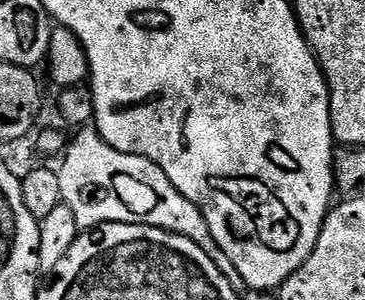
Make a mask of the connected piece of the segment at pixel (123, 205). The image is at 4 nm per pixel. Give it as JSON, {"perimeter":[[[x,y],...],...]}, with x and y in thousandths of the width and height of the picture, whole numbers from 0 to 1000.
{"perimeter":[[[230,423],[211,443],[219,447],[184,473],[170,510],[167,533],[173,530],[173,537],[167,550],[159,550],[156,577],[162,623],[170,633],[167,673],[192,690],[203,710],[219,770],[260,763],[266,750],[290,740],[359,737],[386,750],[419,750],[542,810],[542,823],[564,833],[575,863],[586,863],[586,877],[611,910],[647,917],[652,887],[644,883],[641,863],[630,863],[630,850],[619,850],[619,837],[608,837],[608,823],[597,823],[597,797],[586,797],[586,783],[575,777],[575,743],[564,743],[548,693],[532,677],[521,677],[521,663],[510,663],[510,650],[499,650],[499,637],[488,637],[488,623],[477,623],[477,610],[466,610],[466,597],[444,570],[444,557],[433,557],[397,523],[323,503],[296,483],[260,427]]]}

